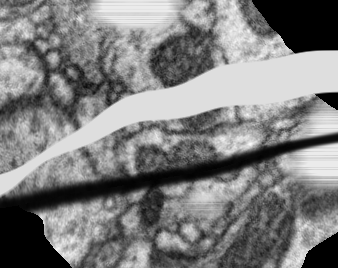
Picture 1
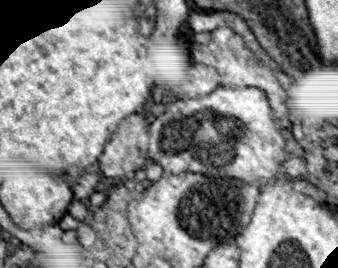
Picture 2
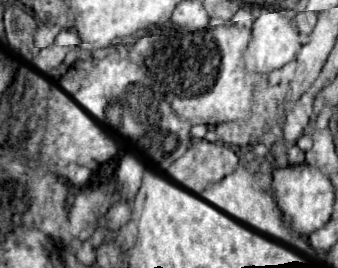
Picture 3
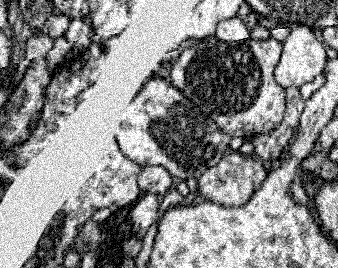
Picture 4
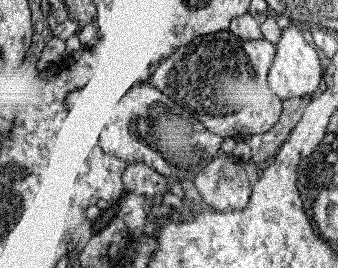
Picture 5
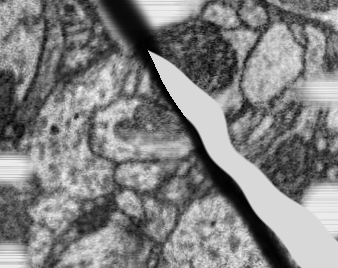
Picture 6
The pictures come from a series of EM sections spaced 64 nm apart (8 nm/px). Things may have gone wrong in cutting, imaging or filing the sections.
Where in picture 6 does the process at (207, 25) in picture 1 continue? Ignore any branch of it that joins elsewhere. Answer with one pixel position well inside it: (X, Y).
(226, 18)

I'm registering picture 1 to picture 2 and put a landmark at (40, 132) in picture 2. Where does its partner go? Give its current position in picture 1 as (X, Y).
(15, 154)

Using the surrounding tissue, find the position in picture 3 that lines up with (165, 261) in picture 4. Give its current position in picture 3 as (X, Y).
(153, 233)

